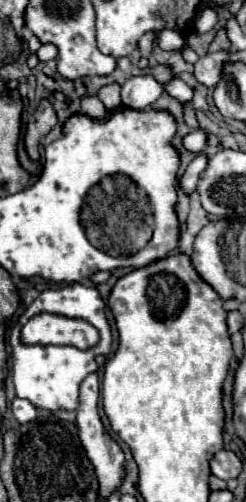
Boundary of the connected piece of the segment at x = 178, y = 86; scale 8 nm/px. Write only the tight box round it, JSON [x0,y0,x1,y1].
[165,77,193,101]

